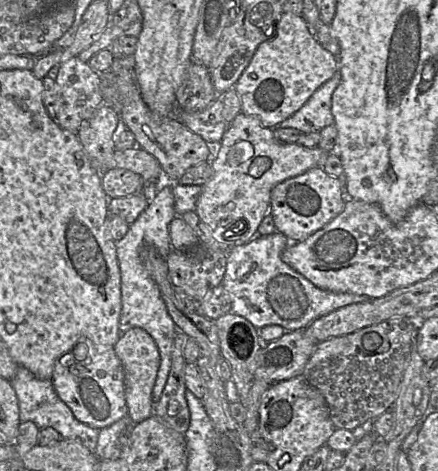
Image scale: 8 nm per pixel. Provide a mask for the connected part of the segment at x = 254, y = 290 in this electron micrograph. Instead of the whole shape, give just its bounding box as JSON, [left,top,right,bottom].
[222,231,370,332]

